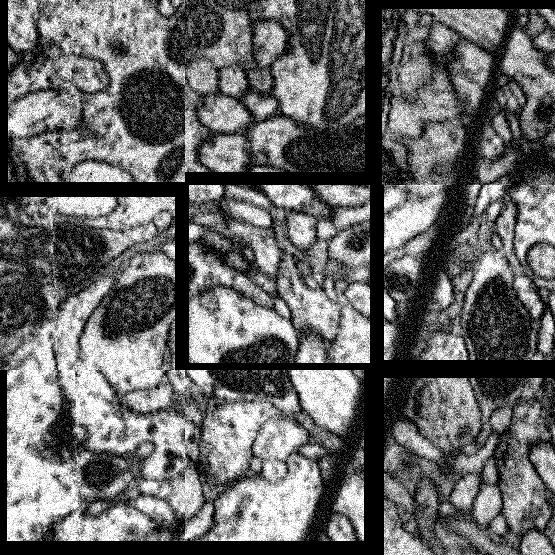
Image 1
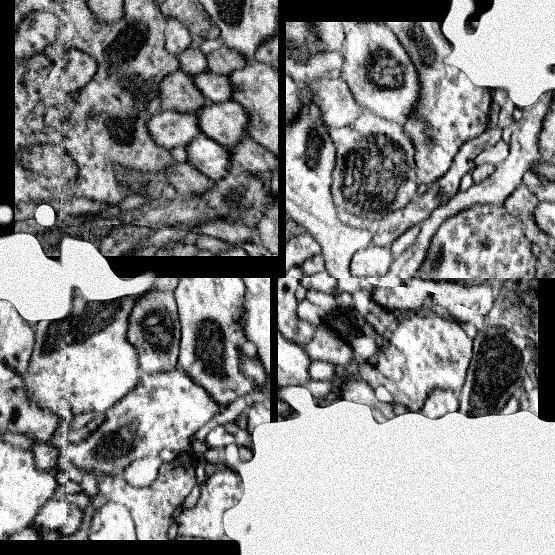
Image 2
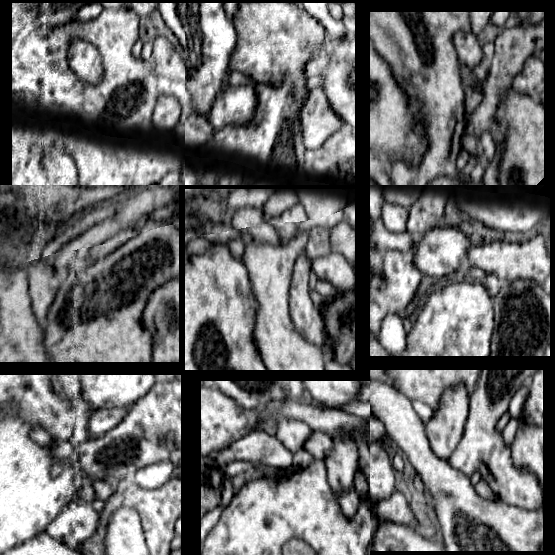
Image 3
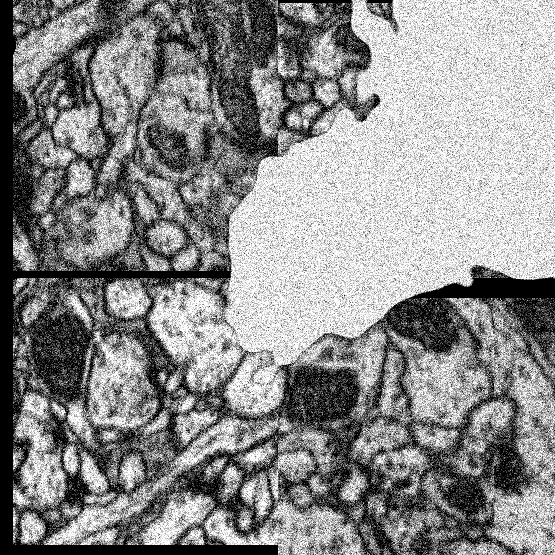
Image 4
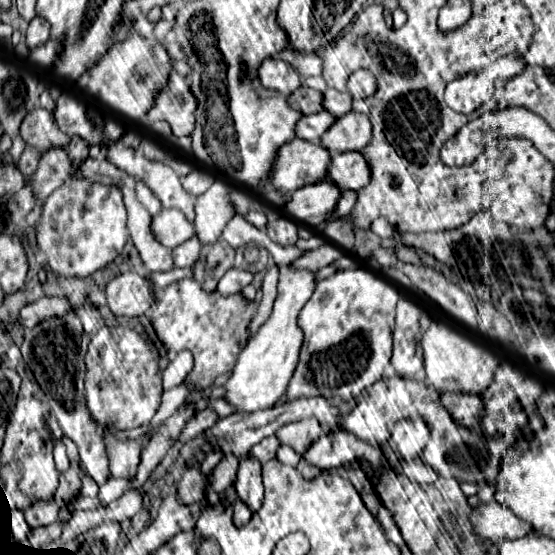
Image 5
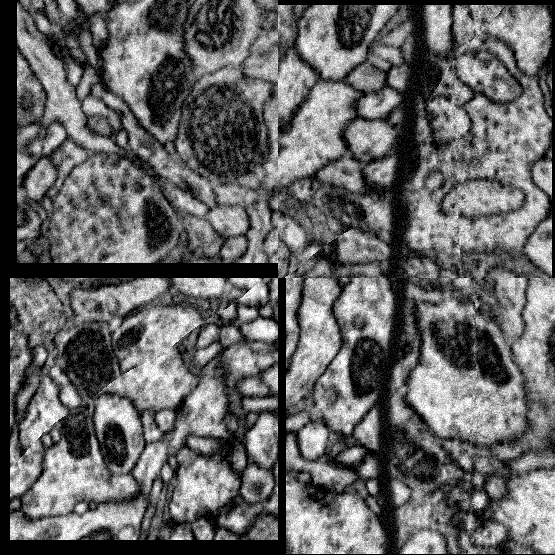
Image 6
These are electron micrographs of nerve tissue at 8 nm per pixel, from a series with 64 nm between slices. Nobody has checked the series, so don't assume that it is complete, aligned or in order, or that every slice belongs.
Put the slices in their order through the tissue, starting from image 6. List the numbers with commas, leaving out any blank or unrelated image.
6, 2, 3, 5, 4, 1

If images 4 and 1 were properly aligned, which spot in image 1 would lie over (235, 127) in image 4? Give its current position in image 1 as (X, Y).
(341, 126)

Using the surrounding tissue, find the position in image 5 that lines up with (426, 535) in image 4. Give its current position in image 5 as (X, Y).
(433, 505)

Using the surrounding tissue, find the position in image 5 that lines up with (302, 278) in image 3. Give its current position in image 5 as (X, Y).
(267, 287)

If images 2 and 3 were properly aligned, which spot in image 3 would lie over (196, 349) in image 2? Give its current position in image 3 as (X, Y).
(195, 349)

